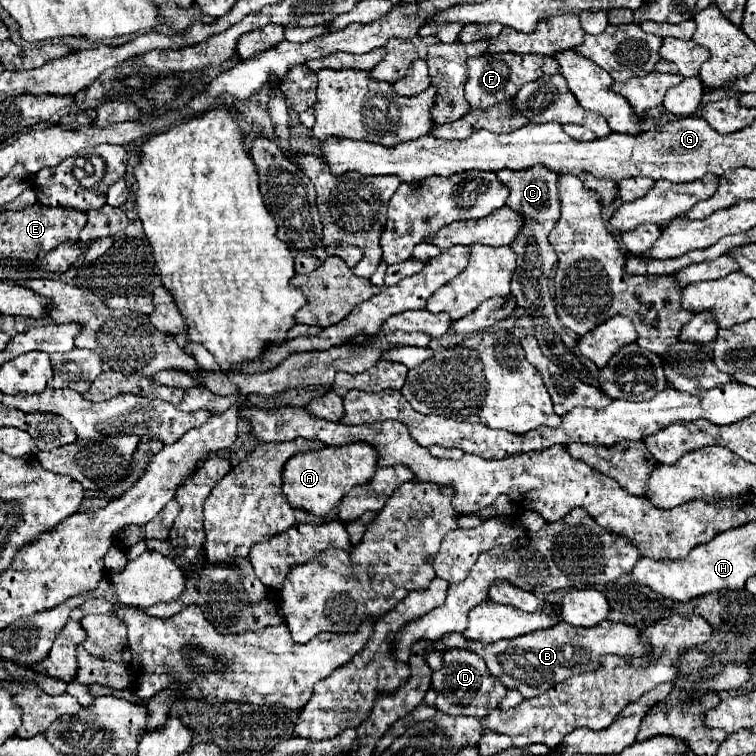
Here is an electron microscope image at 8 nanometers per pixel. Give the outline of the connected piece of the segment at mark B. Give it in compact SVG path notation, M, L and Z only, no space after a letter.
M559 622L557 626L549 630L535 630L533 634L517 636L513 640L501 640L493 644L485 642L469 642L463 634L445 634L441 638L441 644L449 648L465 648L483 658L489 672L507 688L519 690L525 698L533 698L537 694L543 694L545 690L553 688L557 682L581 674L585 670L595 670L599 664L599 658L603 654L645 654L645 646L639 642L639 630L635 626L627 626L621 622L599 622L591 628L577 628L569 626L567 622Z

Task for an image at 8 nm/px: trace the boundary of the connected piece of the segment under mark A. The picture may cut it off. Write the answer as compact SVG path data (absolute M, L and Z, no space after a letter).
M353 442L353 444L345 444L345 446L325 446L323 450L297 454L287 460L287 464L283 468L283 494L287 496L287 500L293 508L303 508L315 516L327 516L335 508L335 504L353 486L365 486L365 482L369 482L369 478L373 478L375 470L377 470L377 450L373 450L373 446L369 446L365 442Z

